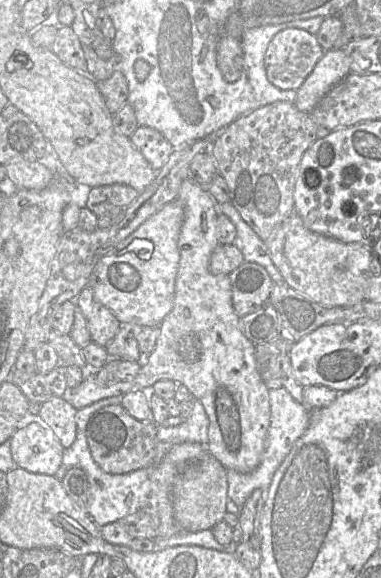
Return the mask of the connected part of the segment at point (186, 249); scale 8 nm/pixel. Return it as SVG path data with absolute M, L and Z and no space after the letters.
M191 177L182 183L177 199L182 202L185 215L178 239L180 262L175 282L175 299L172 310L160 324L160 335L154 350L148 356L144 356L141 369L132 380L105 384L96 379L94 371L93 374L87 374L75 388L69 388L67 384L67 391L62 397L79 410L104 398L124 396L131 391L143 390L159 380L168 379L183 384L192 396L202 403L209 418L209 453L226 469L243 474L251 473L260 465L265 451L271 418L269 389L258 370L255 358L256 345L244 335L241 317L233 308L229 275L214 275L209 270L211 254L219 245L218 205L207 191L207 187L201 187Z

